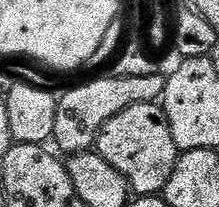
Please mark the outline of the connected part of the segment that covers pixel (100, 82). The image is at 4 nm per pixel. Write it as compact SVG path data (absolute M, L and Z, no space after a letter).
M112 75L108 79L92 79L81 87L72 87L65 95L59 96L58 117L54 120L52 139L55 146L65 156L80 155L84 151L95 148L96 138L100 135L100 128L106 125L118 113L130 109L130 105L139 103L155 103L164 94L163 75L150 77L118 77Z

